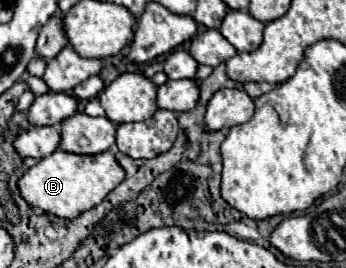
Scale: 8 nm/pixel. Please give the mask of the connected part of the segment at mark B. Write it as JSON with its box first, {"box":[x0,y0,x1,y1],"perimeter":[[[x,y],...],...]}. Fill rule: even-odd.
{"box":[17,150,123,218],"perimeter":[[[55,150],[53,154],[39,160],[33,168],[29,168],[17,180],[17,188],[31,208],[39,208],[45,214],[59,218],[75,218],[81,212],[97,206],[123,178],[123,168],[107,152],[97,156],[79,156]]]}

